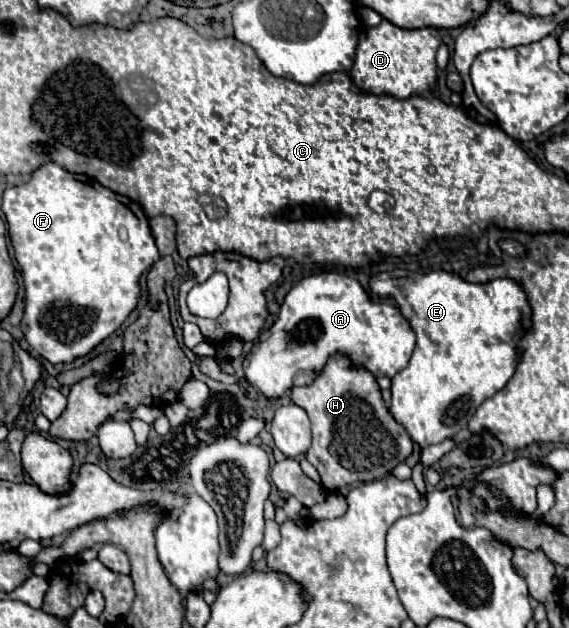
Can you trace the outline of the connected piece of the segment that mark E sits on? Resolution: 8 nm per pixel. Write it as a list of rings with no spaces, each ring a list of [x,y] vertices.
[[[445,270],[429,274],[405,274],[401,278],[377,276],[383,282],[385,294],[391,294],[399,306],[399,312],[413,328],[417,342],[407,368],[403,368],[391,382],[391,414],[403,424],[409,436],[421,446],[439,444],[445,438],[455,436],[467,428],[467,422],[481,406],[483,400],[499,392],[515,374],[519,364],[519,342],[531,330],[531,306],[525,290],[513,278],[497,278],[485,284],[471,284],[461,276]]]

